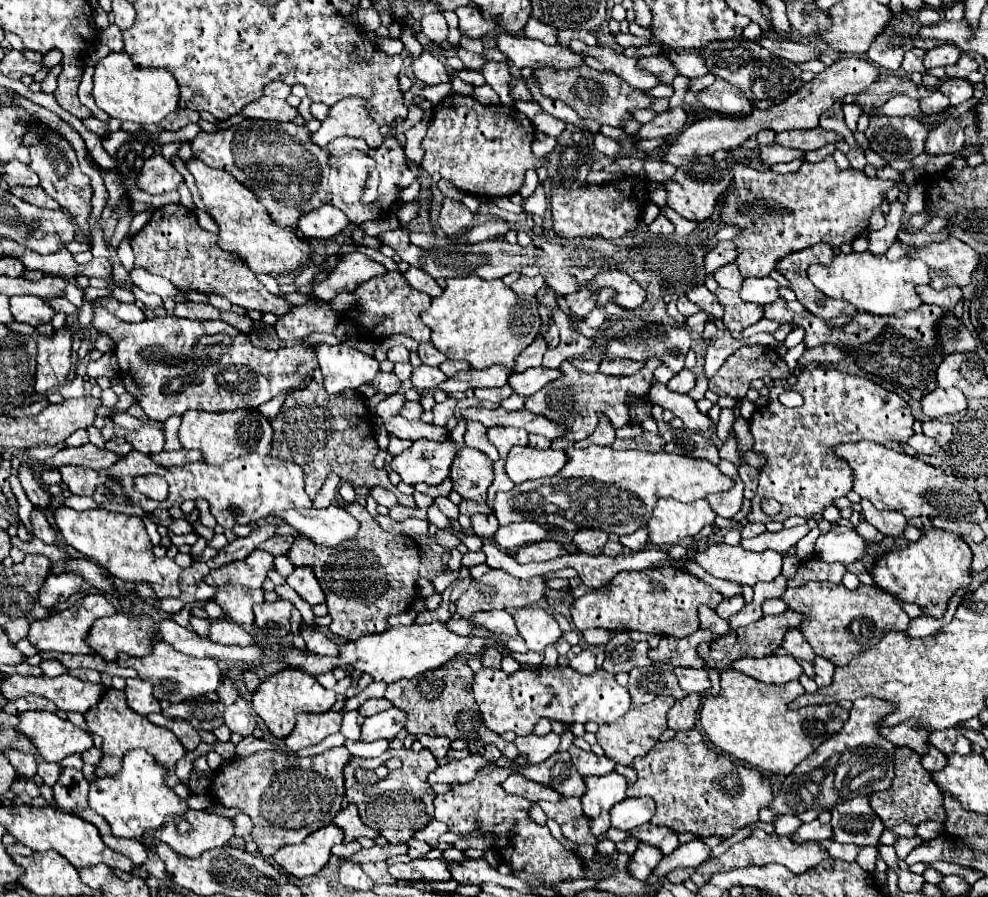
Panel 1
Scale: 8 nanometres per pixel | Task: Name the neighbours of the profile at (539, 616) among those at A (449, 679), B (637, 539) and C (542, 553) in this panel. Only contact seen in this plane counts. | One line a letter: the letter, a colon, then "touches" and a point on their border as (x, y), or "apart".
A: apart
B: apart
C: apart

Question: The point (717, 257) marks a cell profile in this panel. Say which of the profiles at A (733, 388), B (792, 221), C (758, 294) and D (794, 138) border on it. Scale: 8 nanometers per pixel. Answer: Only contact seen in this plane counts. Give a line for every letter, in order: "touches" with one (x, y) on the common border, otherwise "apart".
A: apart
B: touches (736, 249)
C: apart
D: apart

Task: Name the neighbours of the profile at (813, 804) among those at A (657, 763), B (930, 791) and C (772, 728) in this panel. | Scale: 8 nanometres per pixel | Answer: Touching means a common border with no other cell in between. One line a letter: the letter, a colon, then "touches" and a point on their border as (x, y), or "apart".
A: touches (766, 806)
B: touches (893, 777)
C: touches (819, 745)

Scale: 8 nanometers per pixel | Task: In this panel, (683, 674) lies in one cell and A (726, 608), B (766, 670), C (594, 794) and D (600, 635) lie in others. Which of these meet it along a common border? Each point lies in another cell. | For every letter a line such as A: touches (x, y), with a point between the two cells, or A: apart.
A: apart
B: apart
C: apart
D: apart

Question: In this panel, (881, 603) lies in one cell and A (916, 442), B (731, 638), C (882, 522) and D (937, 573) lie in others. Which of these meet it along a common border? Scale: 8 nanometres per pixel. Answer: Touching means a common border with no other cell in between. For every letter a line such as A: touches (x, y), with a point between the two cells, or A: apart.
A: apart
B: touches (800, 615)
C: apart
D: touches (889, 592)

